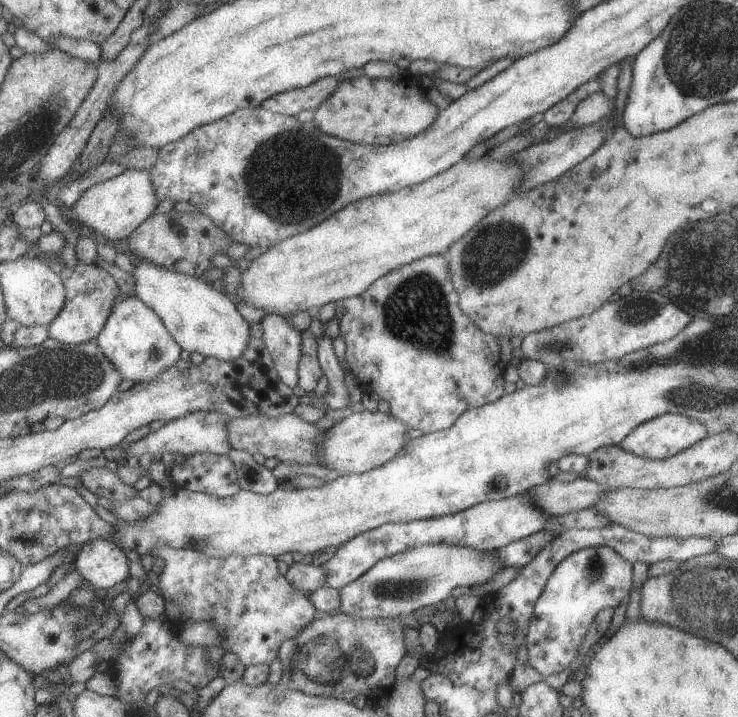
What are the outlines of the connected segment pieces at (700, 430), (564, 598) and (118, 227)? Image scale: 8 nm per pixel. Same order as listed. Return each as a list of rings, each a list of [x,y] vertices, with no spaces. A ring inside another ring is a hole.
[[[662,414],[652,420],[639,424],[624,440],[621,447],[629,453],[648,460],[662,460],[700,442],[707,436],[707,428],[694,418],[682,414]]]
[[[609,546],[584,548],[564,558],[554,569],[544,587],[544,592],[535,602],[534,619],[531,621],[526,638],[530,666],[536,668],[544,677],[566,670],[580,654],[580,646],[586,638],[586,632],[592,620],[598,616],[598,612],[604,608],[616,609],[633,590],[632,567],[633,563],[622,558]]]
[[[127,169],[121,175],[90,187],[74,205],[76,222],[89,226],[112,242],[128,241],[160,204],[156,180],[150,170]]]

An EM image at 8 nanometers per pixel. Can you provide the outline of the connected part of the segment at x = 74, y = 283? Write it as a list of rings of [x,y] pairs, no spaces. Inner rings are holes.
[[[60,256],[46,257],[49,263],[59,271],[60,276],[67,283],[68,302],[63,313],[51,324],[51,337],[64,344],[81,345],[90,341],[96,341],[103,333],[112,316],[114,300],[122,296],[118,280],[99,264],[86,264],[78,260],[74,268],[70,268]]]

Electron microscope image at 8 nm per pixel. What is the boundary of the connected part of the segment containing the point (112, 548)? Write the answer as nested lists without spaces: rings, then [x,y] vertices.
[[[107,538],[84,543],[76,568],[85,580],[96,588],[114,588],[130,580],[130,558],[126,550]]]

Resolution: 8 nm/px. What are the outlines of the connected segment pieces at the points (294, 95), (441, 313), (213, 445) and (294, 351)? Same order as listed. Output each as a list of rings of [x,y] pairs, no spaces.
[[[328,77],[314,82],[312,86],[302,89],[292,89],[278,94],[264,102],[263,107],[285,115],[296,116],[302,110],[316,112],[326,104],[340,88],[341,78]]]
[[[427,256],[383,276],[379,281],[374,282],[364,294],[360,294],[359,297],[339,300],[337,302],[336,317],[340,321],[341,334],[348,344],[346,358],[352,371],[361,381],[360,386],[363,390],[368,393],[376,392],[382,399],[389,402],[391,405],[390,412],[404,420],[408,426],[421,429],[424,434],[452,428],[464,413],[488,403],[496,402],[506,392],[504,390],[504,366],[502,366],[502,360],[500,360],[498,337],[480,330],[471,315],[463,309],[460,292],[454,282],[451,259],[448,256]]]
[[[218,410],[216,412],[200,411],[169,422],[158,431],[141,440],[131,444],[123,442],[121,445],[130,452],[131,456],[137,456],[138,458],[144,456],[146,452],[150,452],[152,455],[162,455],[166,454],[166,452],[187,456],[198,453],[227,455],[234,449],[228,422],[232,422],[232,416],[228,416],[224,412],[218,412]]]
[[[269,313],[264,318],[266,342],[276,359],[280,376],[288,386],[296,388],[301,380],[301,362],[304,356],[302,331],[294,328],[284,315]]]

